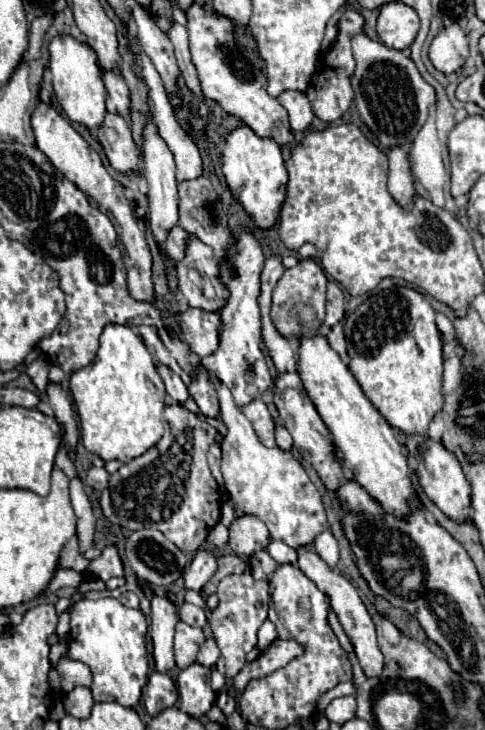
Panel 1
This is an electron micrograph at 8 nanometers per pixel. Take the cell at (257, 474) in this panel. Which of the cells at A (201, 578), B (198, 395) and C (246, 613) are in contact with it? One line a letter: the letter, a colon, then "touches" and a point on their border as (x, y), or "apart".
A: apart
B: touches (216, 393)
C: apart

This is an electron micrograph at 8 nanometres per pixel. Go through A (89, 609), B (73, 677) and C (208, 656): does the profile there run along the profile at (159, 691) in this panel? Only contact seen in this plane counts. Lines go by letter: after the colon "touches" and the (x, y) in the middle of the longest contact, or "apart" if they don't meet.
A: touches (145, 685)
B: apart
C: apart

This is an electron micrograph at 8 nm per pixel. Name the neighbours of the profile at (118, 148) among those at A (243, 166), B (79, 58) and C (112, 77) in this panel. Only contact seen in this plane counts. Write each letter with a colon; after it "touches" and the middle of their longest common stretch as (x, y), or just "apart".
A: apart
B: touches (103, 120)
C: touches (118, 114)

